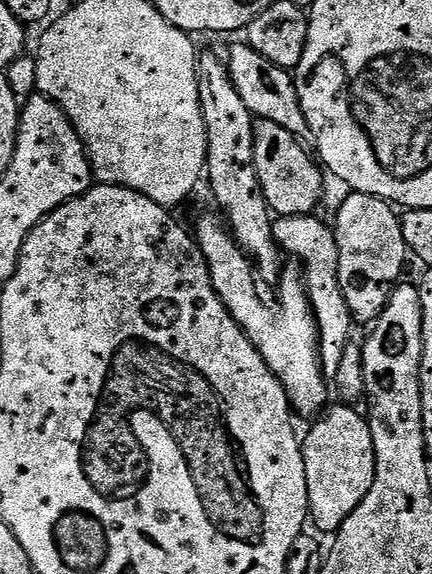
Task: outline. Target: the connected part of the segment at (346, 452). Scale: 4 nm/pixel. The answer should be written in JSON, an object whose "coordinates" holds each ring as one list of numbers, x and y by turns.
{"coordinates":[[351,406,332,407,326,414,320,415,314,421,315,424,307,432,307,437,302,437,303,461,305,462,305,478,307,479,307,510,310,523,315,523,314,531,319,534,328,532,334,534,339,531,345,518,361,506,365,494,373,486,375,477,375,451,373,450,373,434,371,426,366,415,354,412,355,408]]}

